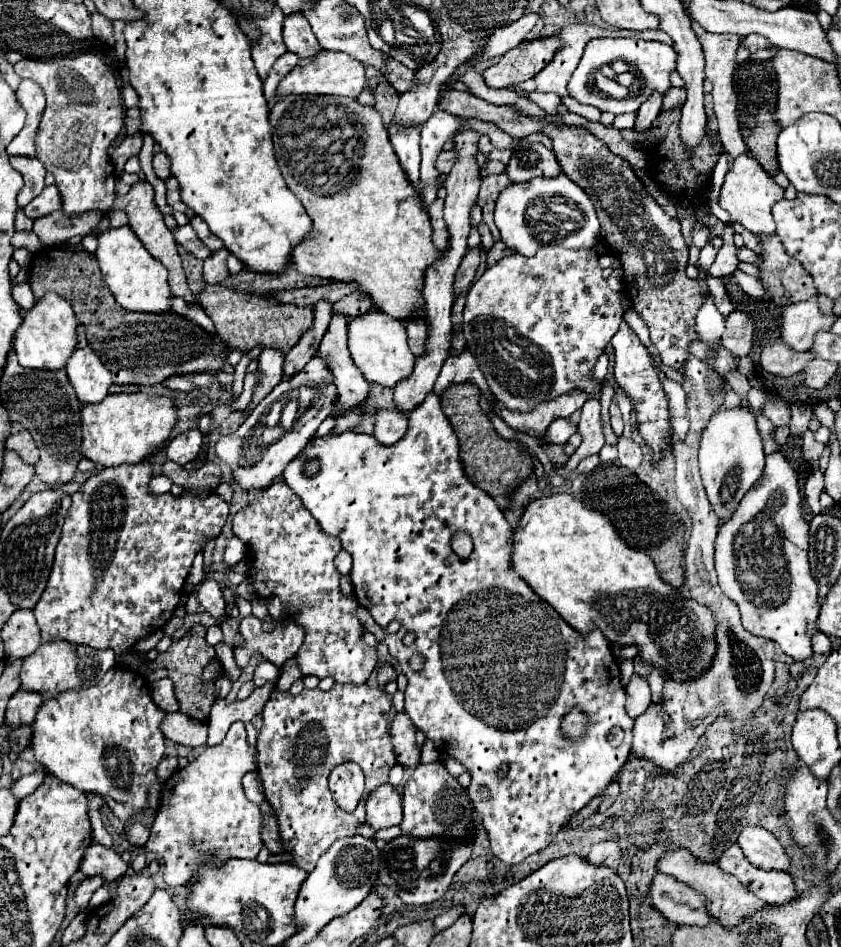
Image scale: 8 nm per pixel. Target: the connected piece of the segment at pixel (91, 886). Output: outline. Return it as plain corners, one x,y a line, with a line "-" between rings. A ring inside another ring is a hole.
100,876
84,878
84,880
80,882
80,886
78,886
76,892
74,892
74,902
76,902
76,906
80,908
80,912
84,912
84,910
88,908
88,900
90,900
90,896
92,896
94,890
100,888
102,884
104,884
104,880
102,880

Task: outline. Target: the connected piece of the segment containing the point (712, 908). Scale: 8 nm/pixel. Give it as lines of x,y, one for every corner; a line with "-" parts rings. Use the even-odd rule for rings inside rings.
668,850
662,854
662,858
658,860
658,872
666,872
670,876
674,876
678,882
690,886
692,890
698,890
698,894
702,894
706,898
706,908
708,914
716,920
722,922
722,926
732,928
736,926
742,918
750,916
756,908
766,906
766,902
758,900
752,892
748,892
732,874
722,872
716,864
708,864
698,860
694,854
690,854
690,850

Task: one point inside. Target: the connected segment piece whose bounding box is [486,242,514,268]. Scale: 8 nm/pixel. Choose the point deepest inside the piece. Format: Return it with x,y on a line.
499,251

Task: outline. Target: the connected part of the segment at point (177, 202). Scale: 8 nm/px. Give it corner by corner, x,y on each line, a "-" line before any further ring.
170,178
170,180
166,182
166,186
168,186
168,192
166,192
168,204
170,204
174,210
186,212
188,206
186,206
186,204
182,202
182,198
180,198
180,186
178,186
178,180
176,180
176,178

